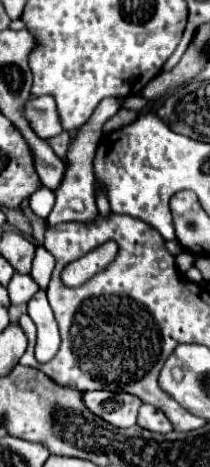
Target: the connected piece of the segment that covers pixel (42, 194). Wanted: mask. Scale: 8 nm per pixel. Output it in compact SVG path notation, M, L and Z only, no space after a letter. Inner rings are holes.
M41 186L39 190L35 190L35 194L31 194L31 208L37 216L47 218L53 204L55 204L55 194L51 190L47 190L47 186Z

